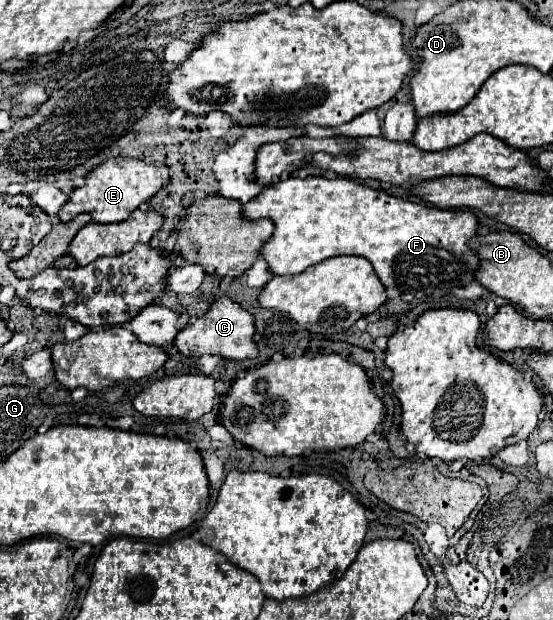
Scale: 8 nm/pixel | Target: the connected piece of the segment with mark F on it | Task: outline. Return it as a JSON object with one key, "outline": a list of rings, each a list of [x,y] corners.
{"outline":[[[289,176],[269,188],[243,206],[245,218],[271,218],[275,222],[275,234],[261,248],[261,258],[267,260],[273,274],[301,274],[305,268],[335,256],[363,256],[367,258],[385,288],[397,288],[401,294],[423,292],[429,308],[457,308],[455,288],[463,288],[473,282],[479,270],[479,254],[469,248],[469,240],[479,236],[479,220],[471,210],[445,210],[427,204],[415,204],[385,190],[357,184],[351,178],[325,178]]]}

